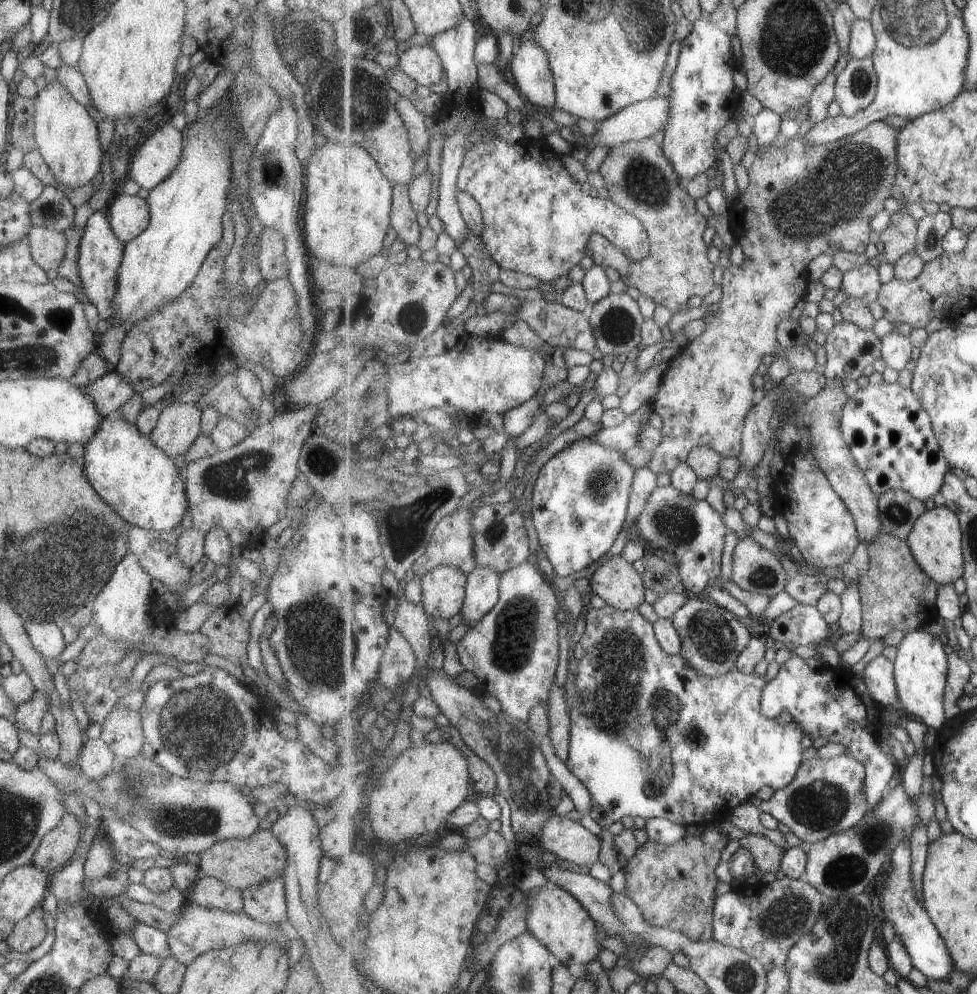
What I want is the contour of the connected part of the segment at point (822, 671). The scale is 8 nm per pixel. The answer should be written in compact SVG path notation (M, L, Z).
M795 655L780 665L777 676L769 681L762 694L762 711L767 718L773 720L782 712L789 712L795 724L801 725L803 730L807 731L808 737L811 739L825 738L828 742L842 744L848 755L866 764L866 792L870 810L875 810L883 802L883 798L888 794L889 782L891 778L897 777L898 772L895 758L890 753L885 754L879 742L882 708L883 706L876 702L866 682L856 676L853 677L849 670L826 665L811 670L803 658Z

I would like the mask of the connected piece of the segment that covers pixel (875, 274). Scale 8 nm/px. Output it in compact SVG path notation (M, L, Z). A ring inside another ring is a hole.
M865 262L844 273L840 288L847 297L860 298L866 303L879 300L882 284L877 267Z

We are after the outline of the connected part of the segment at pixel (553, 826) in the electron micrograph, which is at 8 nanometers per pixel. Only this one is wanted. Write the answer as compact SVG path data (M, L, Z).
M551 816L535 839L540 850L557 855L566 863L591 868L599 862L601 840L580 823L567 816Z

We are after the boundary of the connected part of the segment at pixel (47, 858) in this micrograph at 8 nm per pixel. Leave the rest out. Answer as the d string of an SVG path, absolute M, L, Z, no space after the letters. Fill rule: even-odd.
M63 812L57 826L48 830L41 838L37 850L34 852L34 865L48 875L59 871L72 860L79 841L77 817Z

